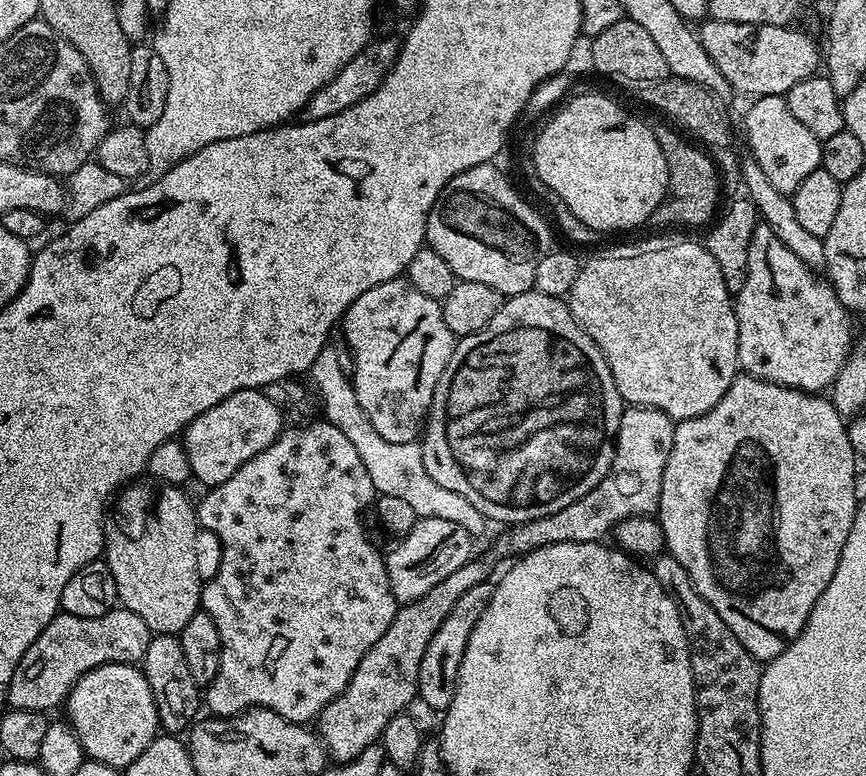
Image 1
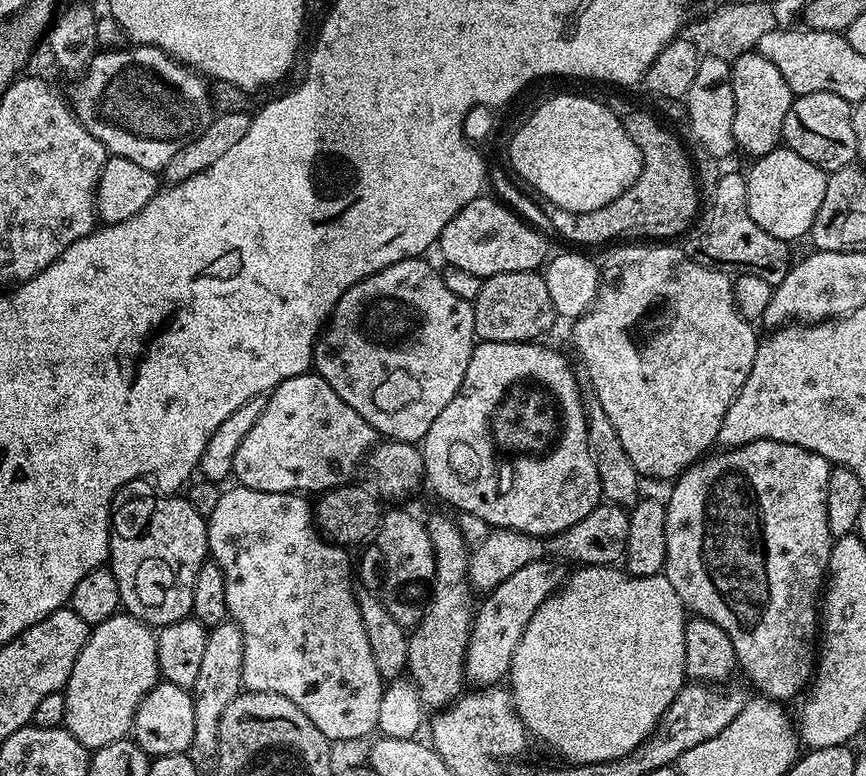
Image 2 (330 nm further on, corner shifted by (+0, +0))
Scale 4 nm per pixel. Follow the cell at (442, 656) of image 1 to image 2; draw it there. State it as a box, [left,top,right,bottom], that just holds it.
[464,559,566,689]

